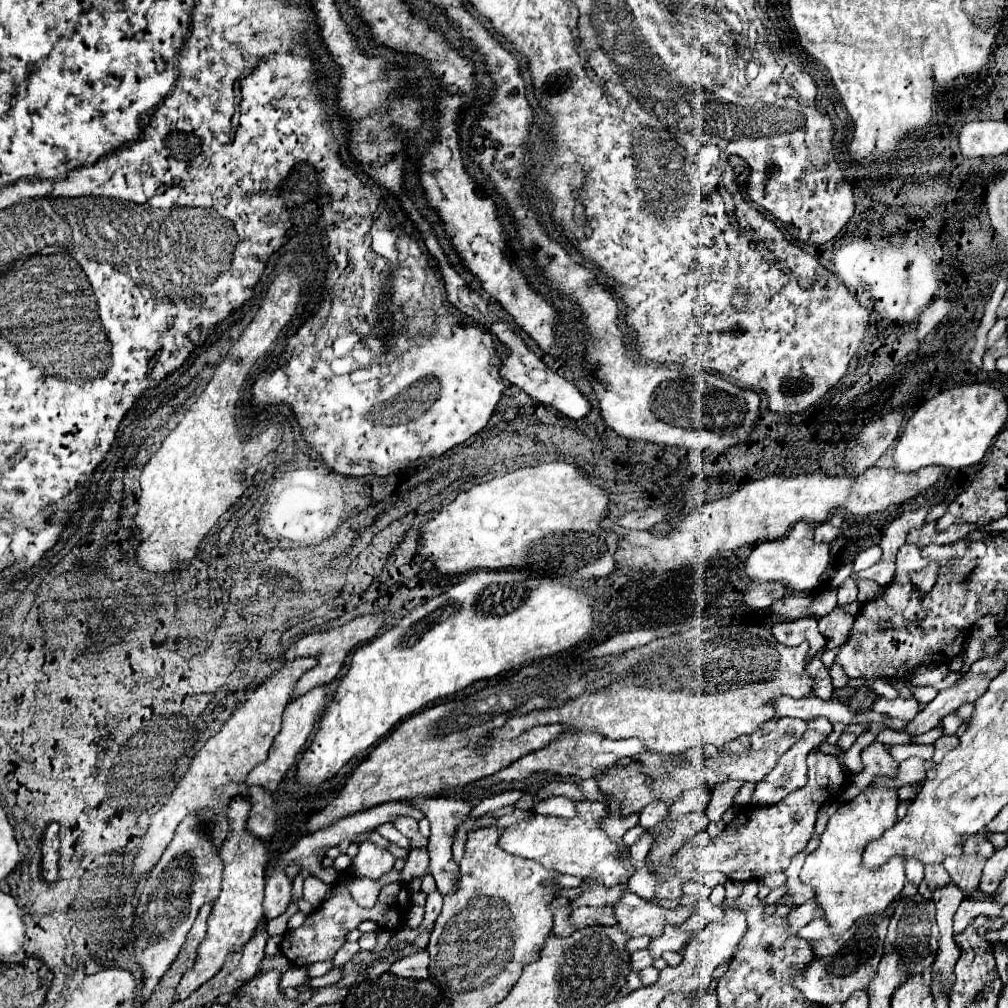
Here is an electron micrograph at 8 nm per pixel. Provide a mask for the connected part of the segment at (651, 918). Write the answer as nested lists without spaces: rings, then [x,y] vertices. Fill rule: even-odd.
[[[623,892],[619,904],[615,904],[613,910],[617,916],[617,926],[631,938],[643,934],[657,938],[665,926],[687,920],[687,908],[661,908],[633,892]]]

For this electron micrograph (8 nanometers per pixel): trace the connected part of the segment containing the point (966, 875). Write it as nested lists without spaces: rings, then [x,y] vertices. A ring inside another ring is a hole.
[[[962,855],[960,857],[947,857],[943,866],[951,876],[951,882],[961,888],[965,900],[973,900],[973,894],[979,892],[983,862],[978,855]]]

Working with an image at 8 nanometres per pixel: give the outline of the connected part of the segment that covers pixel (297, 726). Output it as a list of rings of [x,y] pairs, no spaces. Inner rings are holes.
[[[321,686],[321,688],[313,688],[311,692],[307,692],[305,696],[301,696],[299,700],[291,702],[285,708],[285,712],[283,712],[283,728],[277,734],[277,738],[275,738],[275,742],[273,742],[273,746],[269,750],[269,758],[249,772],[249,776],[247,776],[247,784],[249,786],[261,786],[267,792],[273,792],[279,786],[279,782],[285,776],[285,772],[295,764],[297,754],[301,752],[303,744],[307,742],[307,736],[311,734],[315,720],[325,710],[325,700],[327,700],[327,686]]]

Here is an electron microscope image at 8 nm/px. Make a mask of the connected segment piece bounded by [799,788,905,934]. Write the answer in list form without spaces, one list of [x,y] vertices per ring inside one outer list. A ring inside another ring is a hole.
[[[865,788],[857,798],[849,800],[829,818],[825,832],[819,836],[817,850],[813,850],[807,856],[803,870],[799,872],[799,880],[813,886],[815,902],[819,910],[825,914],[831,934],[843,934],[861,916],[883,912],[893,902],[893,898],[901,892],[905,884],[903,858],[891,858],[877,872],[869,872],[861,868],[863,848],[871,840],[879,840],[883,832],[891,828],[895,822],[897,822],[895,790]]]

